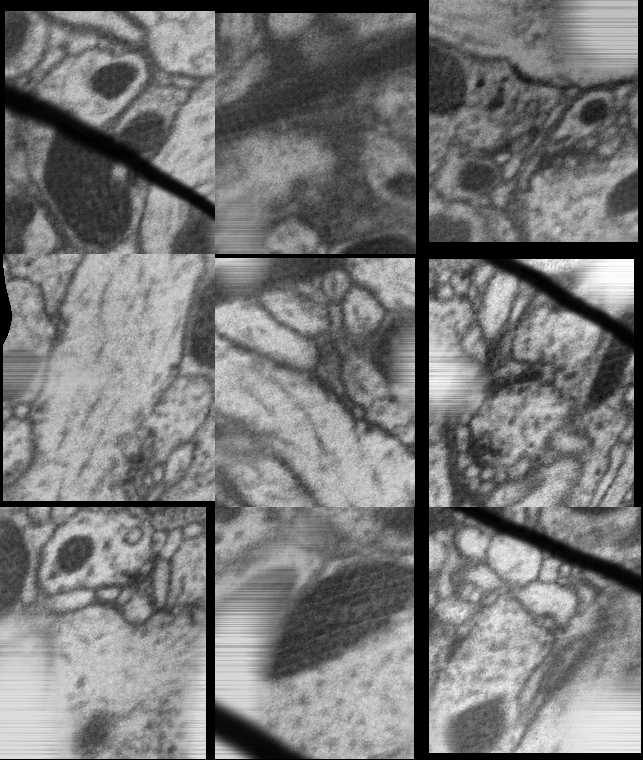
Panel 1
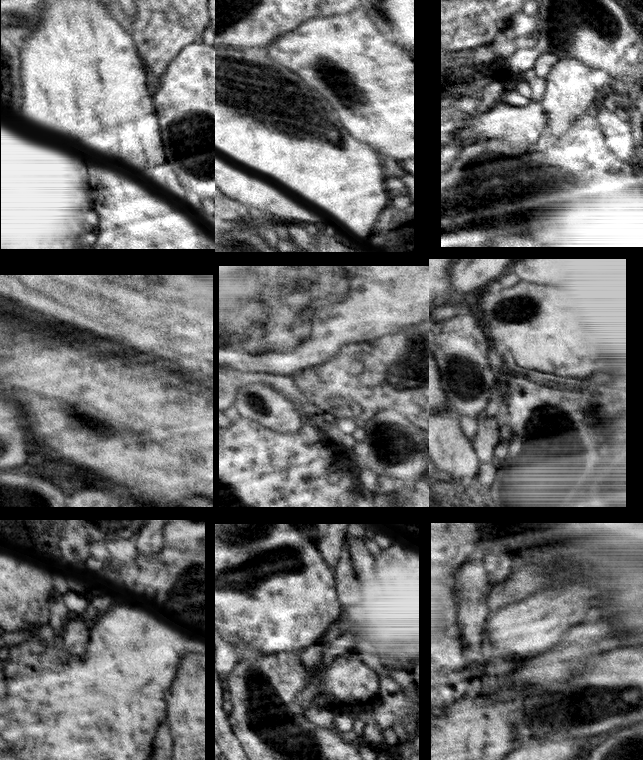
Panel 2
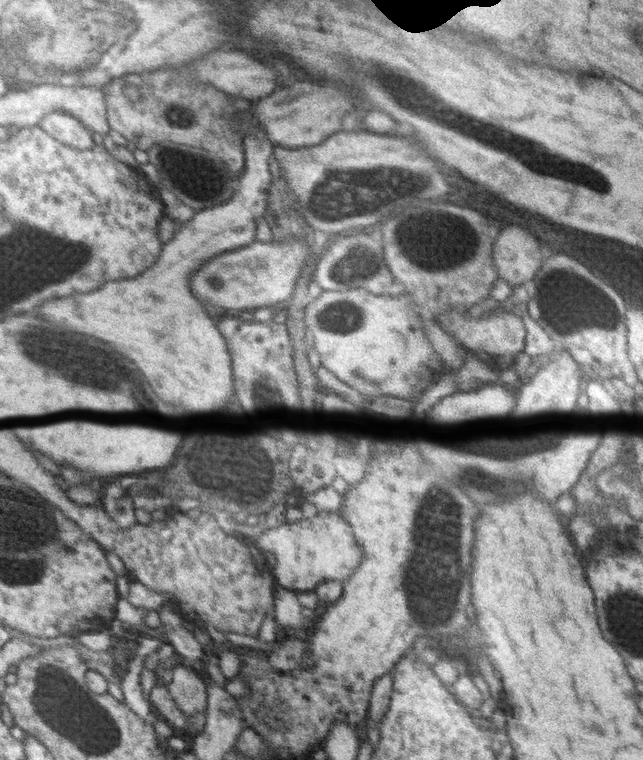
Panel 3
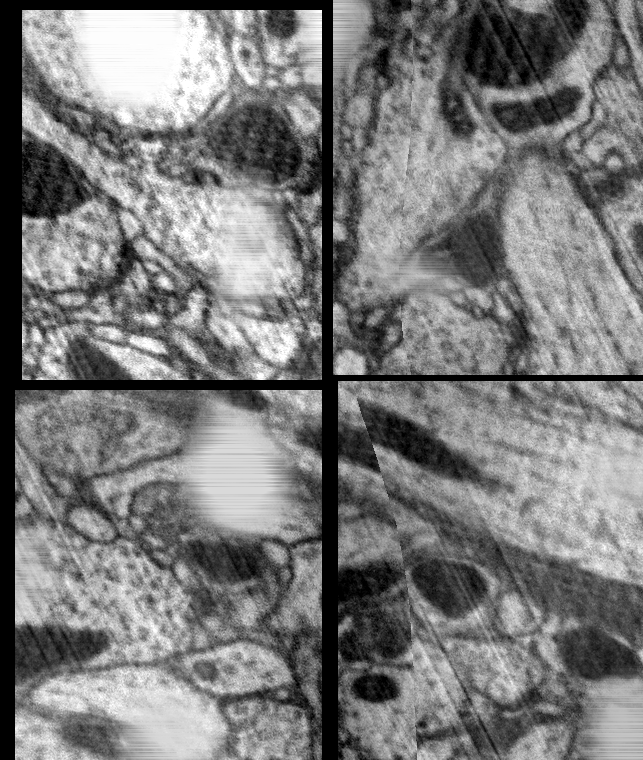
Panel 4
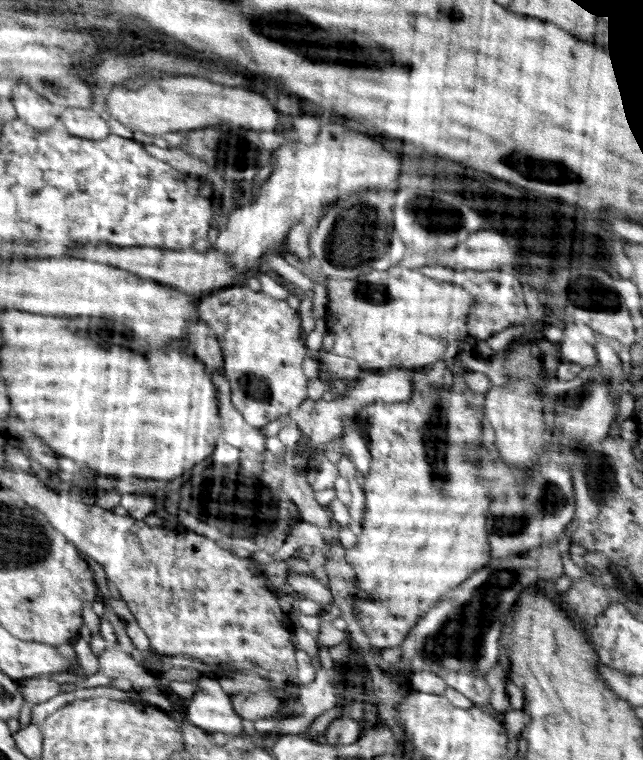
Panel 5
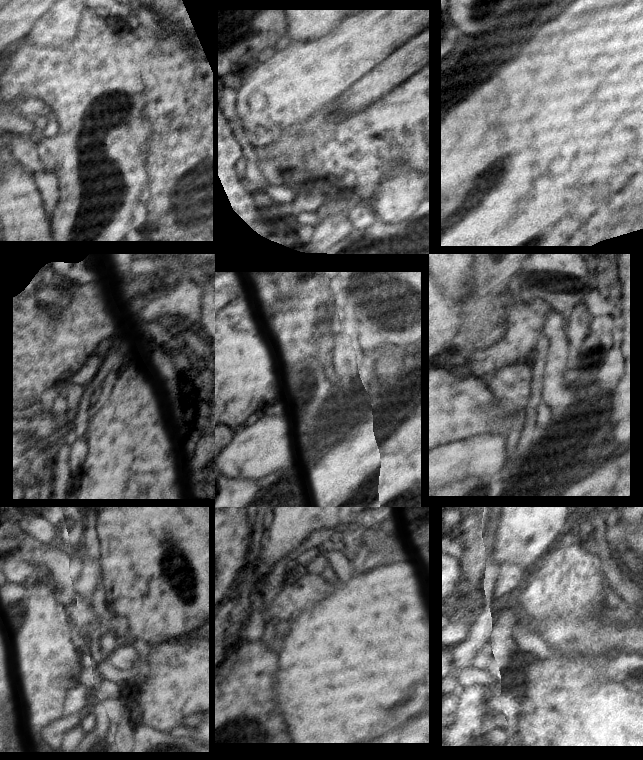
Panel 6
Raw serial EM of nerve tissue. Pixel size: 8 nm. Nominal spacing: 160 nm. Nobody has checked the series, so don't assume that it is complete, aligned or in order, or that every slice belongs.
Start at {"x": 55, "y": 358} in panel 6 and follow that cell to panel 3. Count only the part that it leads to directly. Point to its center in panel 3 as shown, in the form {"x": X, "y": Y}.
{"x": 100, "y": 748}

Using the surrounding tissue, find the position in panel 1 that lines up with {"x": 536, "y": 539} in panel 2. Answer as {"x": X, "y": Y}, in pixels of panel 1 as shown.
{"x": 301, "y": 275}

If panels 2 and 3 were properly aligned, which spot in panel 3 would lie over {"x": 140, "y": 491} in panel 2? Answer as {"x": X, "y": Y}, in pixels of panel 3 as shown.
{"x": 575, "y": 225}

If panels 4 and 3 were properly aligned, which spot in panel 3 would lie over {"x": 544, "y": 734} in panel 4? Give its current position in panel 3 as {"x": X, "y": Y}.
{"x": 531, "y": 399}

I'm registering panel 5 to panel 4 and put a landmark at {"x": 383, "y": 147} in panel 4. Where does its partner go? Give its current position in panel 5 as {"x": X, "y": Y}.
{"x": 371, "y": 518}

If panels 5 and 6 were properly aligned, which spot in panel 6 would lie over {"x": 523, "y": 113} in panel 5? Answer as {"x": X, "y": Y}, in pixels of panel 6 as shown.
{"x": 612, "y": 56}

